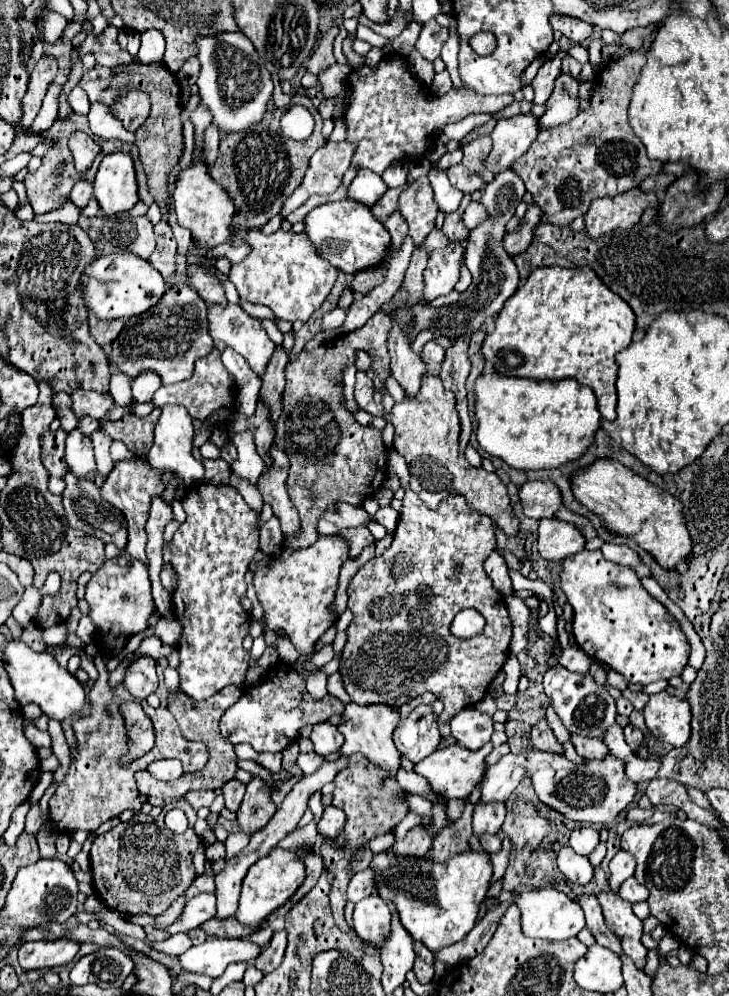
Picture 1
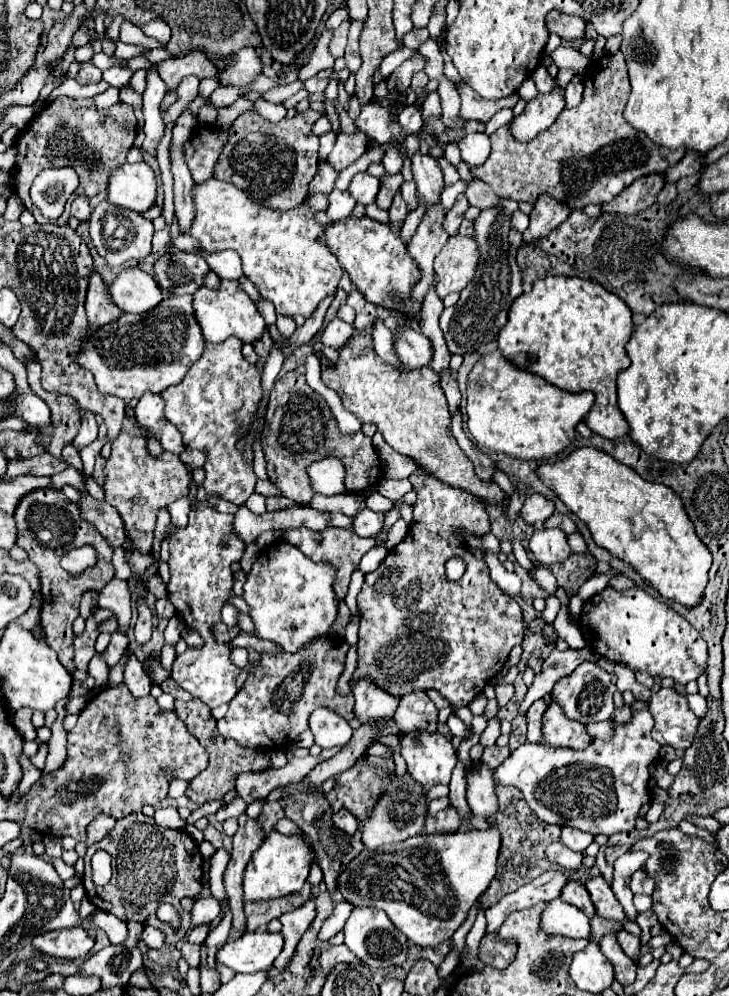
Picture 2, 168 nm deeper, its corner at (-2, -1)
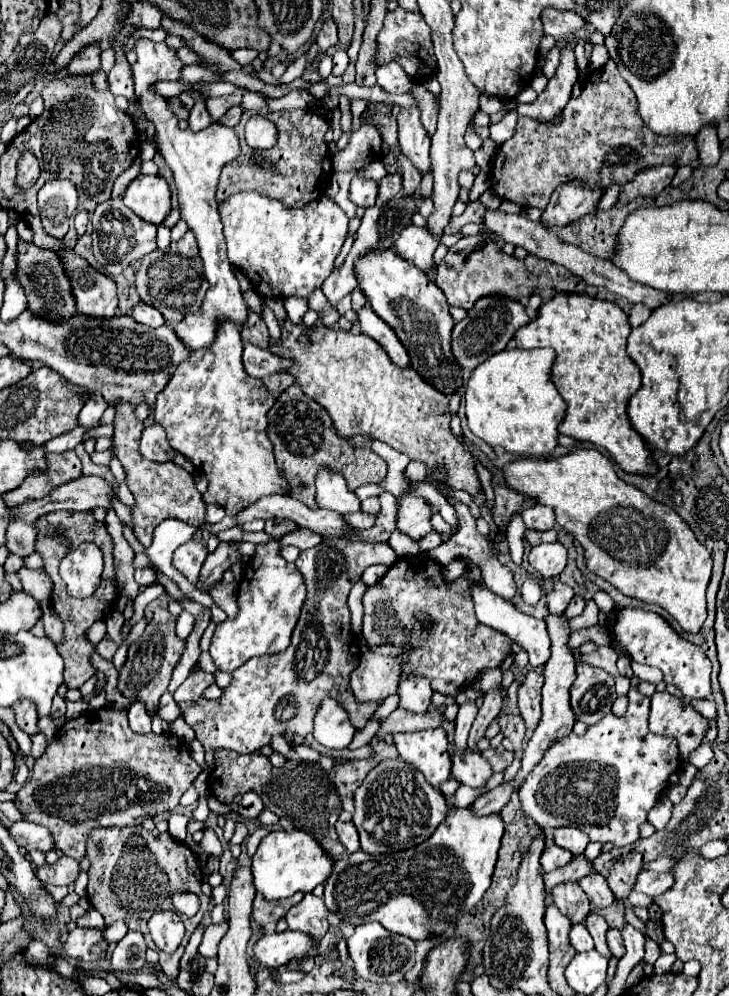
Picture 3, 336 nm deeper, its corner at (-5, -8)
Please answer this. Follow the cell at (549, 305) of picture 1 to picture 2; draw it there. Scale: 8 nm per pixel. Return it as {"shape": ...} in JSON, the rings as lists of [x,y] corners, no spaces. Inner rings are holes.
{"shape":[[[547,276],[513,302],[509,322],[501,328],[497,342],[503,356],[517,368],[539,374],[569,392],[593,392],[593,416],[585,416],[583,422],[595,434],[619,440],[629,434],[629,424],[617,408],[615,380],[631,364],[625,352],[631,332],[631,308],[619,296],[613,296],[593,280]]]}

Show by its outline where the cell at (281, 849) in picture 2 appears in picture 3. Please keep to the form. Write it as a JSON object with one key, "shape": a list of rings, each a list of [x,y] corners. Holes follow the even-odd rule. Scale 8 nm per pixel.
{"shape":[[[300,829],[276,831],[266,835],[252,857],[252,877],[256,893],[262,893],[268,901],[292,897],[296,891],[310,893],[316,885],[326,881],[330,871],[332,859],[328,857],[328,853],[312,839],[312,835]]]}

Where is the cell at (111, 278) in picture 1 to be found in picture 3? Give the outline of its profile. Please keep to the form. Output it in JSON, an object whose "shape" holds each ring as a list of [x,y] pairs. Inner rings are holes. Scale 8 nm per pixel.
{"shape":[[[138,301],[134,307],[132,307],[132,319],[142,323],[142,325],[148,325],[148,327],[160,327],[160,323],[164,323],[164,317],[162,313],[156,309],[156,307],[150,307],[148,303],[144,301]]]}

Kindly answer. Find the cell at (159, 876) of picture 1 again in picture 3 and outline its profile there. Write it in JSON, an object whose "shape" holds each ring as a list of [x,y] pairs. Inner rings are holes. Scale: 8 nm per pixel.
{"shape":[[[142,825],[134,827],[108,827],[100,831],[92,831],[92,839],[88,839],[88,849],[86,855],[90,857],[92,865],[88,869],[90,883],[88,883],[88,899],[90,905],[100,911],[106,919],[106,925],[112,925],[114,921],[124,921],[128,929],[140,931],[146,937],[146,945],[159,953],[159,963],[162,965],[162,971],[170,977],[176,979],[180,971],[180,957],[182,957],[188,939],[192,931],[198,927],[202,915],[208,911],[210,897],[206,897],[200,889],[202,885],[202,867],[198,861],[198,855],[186,847],[184,843],[176,841],[168,833],[158,833],[144,829]],[[176,891],[192,891],[200,897],[200,911],[194,917],[186,917],[180,913],[180,919],[186,925],[186,937],[179,946],[176,953],[164,953],[159,951],[148,933],[148,919],[156,911],[164,909],[174,909],[172,905],[172,895]]]}

